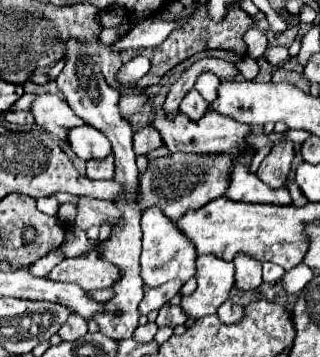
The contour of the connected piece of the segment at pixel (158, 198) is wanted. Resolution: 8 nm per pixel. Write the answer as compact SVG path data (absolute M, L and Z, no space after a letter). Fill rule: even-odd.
M172 153L170 157L150 161L140 181L142 209L158 205L168 219L176 221L188 209L198 209L208 201L222 197L228 187L228 169L232 161L234 159L228 155L212 155L212 161L198 161L196 153Z

